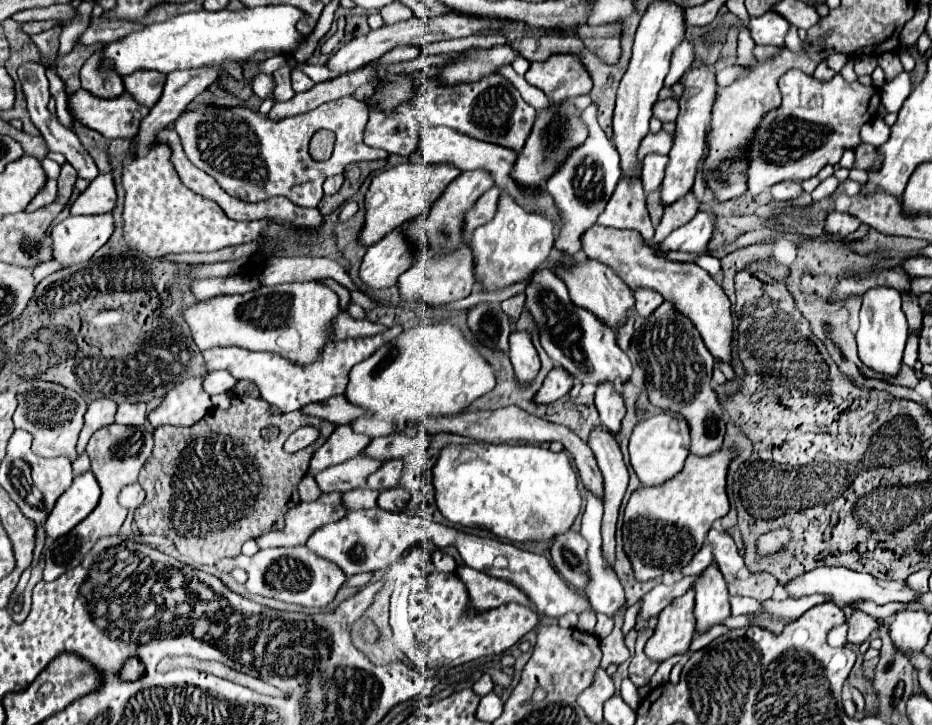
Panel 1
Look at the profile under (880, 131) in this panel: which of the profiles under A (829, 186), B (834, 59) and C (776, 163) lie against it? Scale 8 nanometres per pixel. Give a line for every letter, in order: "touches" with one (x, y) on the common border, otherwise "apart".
A: apart
B: apart
C: touches (862, 125)

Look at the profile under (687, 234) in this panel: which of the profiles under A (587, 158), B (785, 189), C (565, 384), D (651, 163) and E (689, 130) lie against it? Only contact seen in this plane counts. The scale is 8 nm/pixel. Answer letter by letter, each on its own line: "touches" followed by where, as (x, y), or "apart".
A: apart
B: apart
C: apart
D: apart
E: apart

